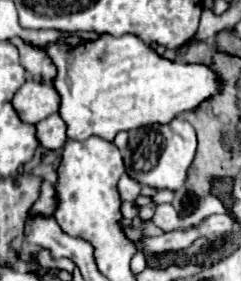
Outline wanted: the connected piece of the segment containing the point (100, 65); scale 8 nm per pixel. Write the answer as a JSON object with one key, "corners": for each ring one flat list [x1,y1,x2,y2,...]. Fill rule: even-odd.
{"corners":[[104,33,96,39,84,41,80,49,72,49,72,45,58,45,56,41,42,45,40,49,50,57,56,67,56,77,50,81,50,85,56,89,56,93,60,93,58,115,66,123,68,139,74,141,82,141,92,135,112,141,120,131,134,131,144,125,168,123,180,113,196,111,204,101,220,95,220,89,224,87,224,83,220,81,220,77,216,77,216,71,210,65,164,59,136,35,112,37]]}

